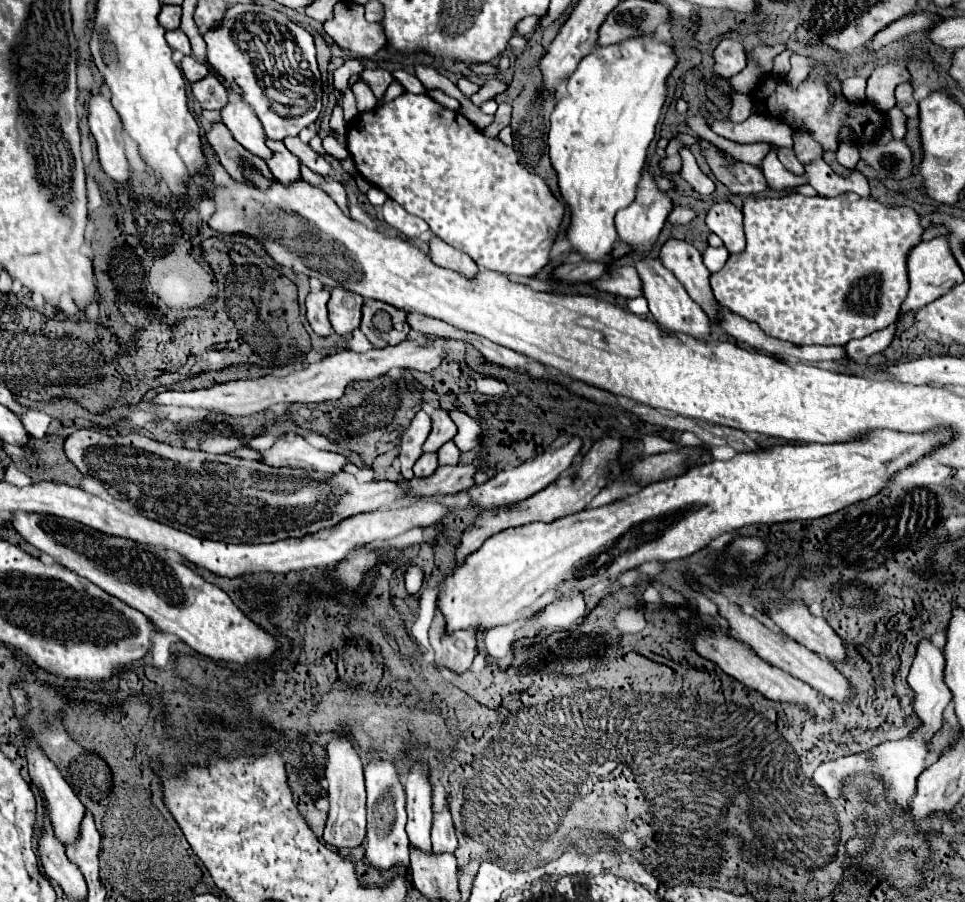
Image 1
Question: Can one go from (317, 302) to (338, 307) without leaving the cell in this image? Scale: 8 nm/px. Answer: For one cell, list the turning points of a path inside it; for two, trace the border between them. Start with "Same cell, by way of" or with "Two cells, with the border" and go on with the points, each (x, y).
Two cells, with the border (330, 289), (328, 317), (329, 322), (331, 322), (331, 326), (333, 327), (334, 334)

